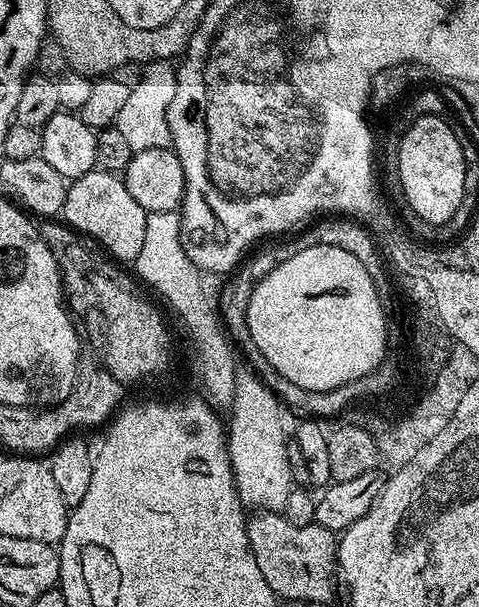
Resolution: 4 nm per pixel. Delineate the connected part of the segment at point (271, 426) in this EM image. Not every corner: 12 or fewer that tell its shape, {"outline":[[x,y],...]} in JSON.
{"outline":[[235,368],[226,451],[246,508],[296,489],[284,403]]}

